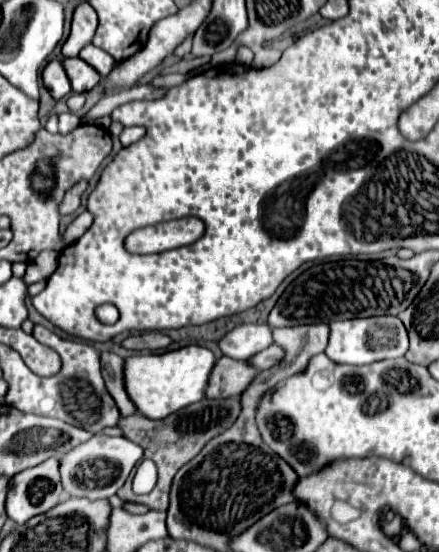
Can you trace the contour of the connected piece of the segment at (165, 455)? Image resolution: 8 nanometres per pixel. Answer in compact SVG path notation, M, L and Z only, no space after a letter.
M229 397L229 399L203 399L197 401L173 415L169 415L165 421L153 421L143 417L141 413L135 413L131 417L121 417L119 427L123 429L123 435L131 441L135 441L137 445L143 447L143 457L151 459L157 463L159 469L159 481L155 485L155 489L149 495L135 495L131 489L131 477L129 481L117 491L117 495L123 501L131 501L131 503L143 503L149 509L157 509L157 511L167 511L169 505L169 489L171 489L171 481L175 477L175 473L189 461L193 459L213 437L217 437L217 433L223 433L225 429L229 429L237 417L241 413L241 401L237 397Z

